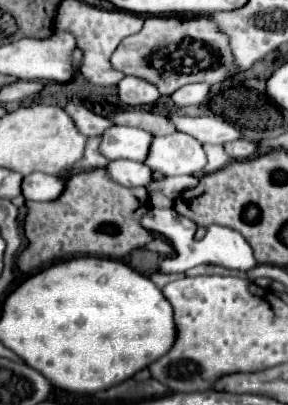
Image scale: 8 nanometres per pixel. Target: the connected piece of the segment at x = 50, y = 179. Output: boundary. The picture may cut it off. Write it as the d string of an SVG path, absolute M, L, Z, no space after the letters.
M31 173L23 179L23 197L31 201L53 201L63 193L65 179L57 175L45 175L45 173Z

